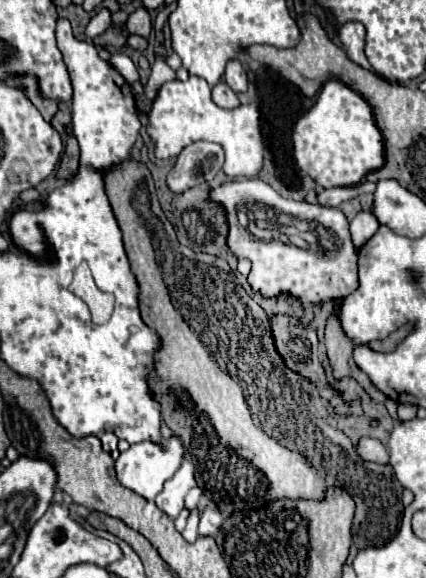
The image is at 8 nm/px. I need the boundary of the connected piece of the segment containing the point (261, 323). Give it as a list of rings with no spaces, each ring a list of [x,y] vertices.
[[[124,161],[120,167],[112,169],[106,173],[104,177],[106,181],[106,193],[110,199],[110,205],[114,209],[114,215],[118,219],[118,225],[122,229],[124,235],[124,249],[128,253],[130,265],[132,265],[132,273],[138,279],[140,285],[140,313],[142,313],[142,321],[154,329],[160,337],[160,347],[154,351],[154,367],[150,373],[150,393],[154,395],[154,399],[160,403],[162,407],[162,419],[166,421],[166,425],[182,437],[184,447],[188,447],[188,453],[194,461],[196,467],[196,479],[198,485],[210,493],[212,497],[216,497],[214,501],[220,503],[220,509],[224,509],[226,513],[234,511],[234,509],[244,509],[244,507],[256,507],[256,503],[266,503],[268,499],[278,499],[278,497],[290,497],[290,499],[320,499],[326,491],[328,485],[340,485],[344,487],[356,501],[356,517],[354,517],[354,525],[352,525],[352,537],[354,537],[354,545],[358,549],[364,547],[382,547],[392,539],[392,531],[390,527],[398,527],[400,519],[402,519],[402,485],[398,483],[398,479],[394,479],[394,469],[390,467],[390,463],[386,465],[364,465],[364,461],[360,461],[354,455],[352,445],[348,445],[348,437],[334,429],[322,415],[320,415],[320,395],[318,389],[312,381],[304,379],[302,375],[298,375],[296,371],[290,371],[290,367],[286,367],[284,359],[278,355],[276,345],[274,345],[274,337],[272,337],[272,325],[270,325],[270,317],[266,315],[266,311],[238,285],[234,273],[230,271],[230,267],[220,259],[220,257],[212,257],[206,253],[194,253],[188,247],[182,247],[172,231],[172,223],[166,219],[158,197],[156,197],[156,189],[154,189],[154,181],[150,177],[150,171],[142,165],[142,163],[134,163],[134,161]]]

